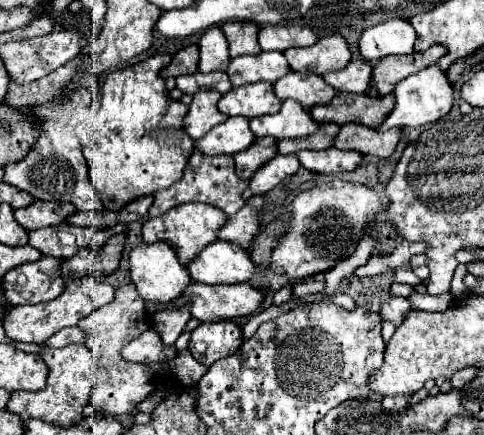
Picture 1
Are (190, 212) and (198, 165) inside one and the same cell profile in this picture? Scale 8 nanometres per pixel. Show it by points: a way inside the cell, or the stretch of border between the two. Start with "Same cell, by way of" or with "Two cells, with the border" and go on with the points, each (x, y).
Two cells, with the border (147, 217), (157, 218), (164, 215), (169, 209), (177, 208), (179, 205), (199, 202), (218, 207), (221, 211), (225, 212), (228, 218)

